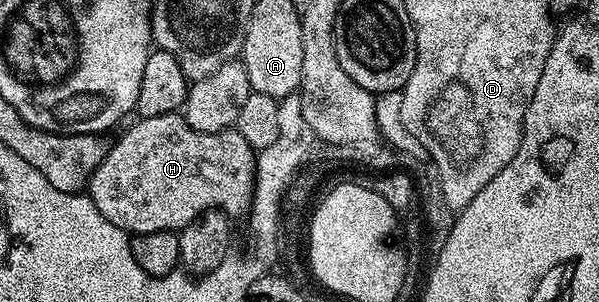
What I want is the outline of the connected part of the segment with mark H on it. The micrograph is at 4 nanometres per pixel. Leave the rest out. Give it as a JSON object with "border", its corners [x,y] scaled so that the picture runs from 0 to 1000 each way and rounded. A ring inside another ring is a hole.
{"border":[[[304,374],[245,381],[212,417],[192,474],[182,477],[174,533],[150,579],[147,642],[187,745],[219,781],[269,765],[302,768],[339,699],[367,699],[379,719],[409,715],[424,662],[427,503],[394,427],[329,437]]]}

